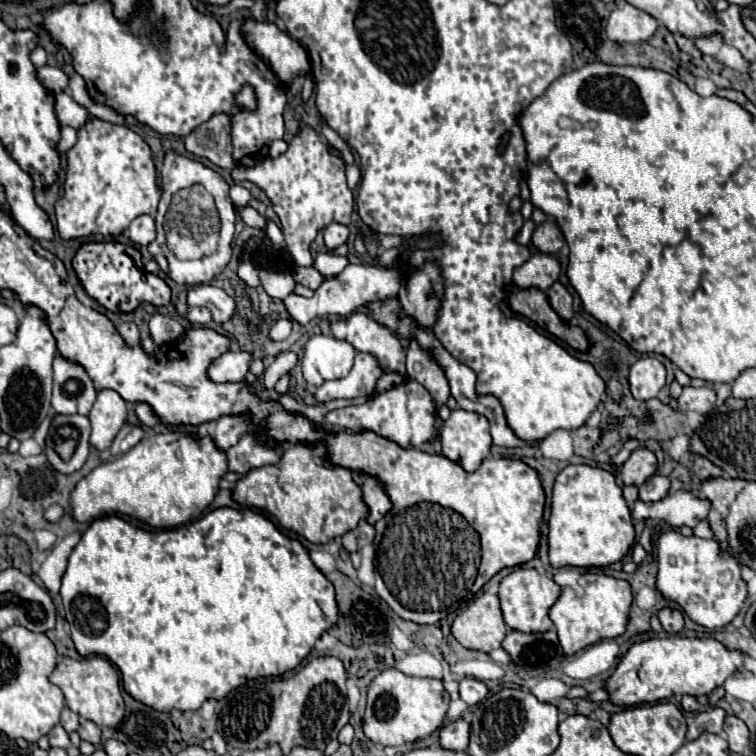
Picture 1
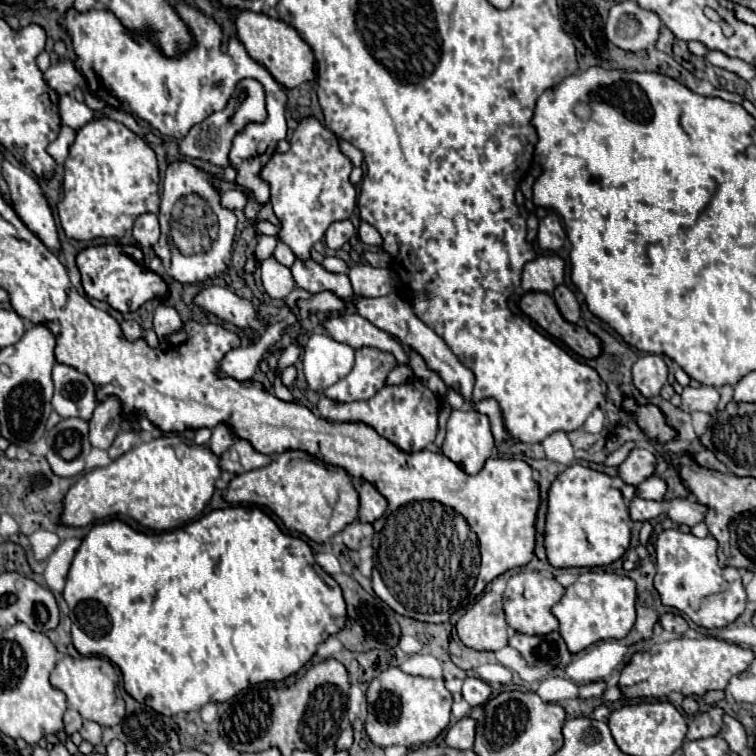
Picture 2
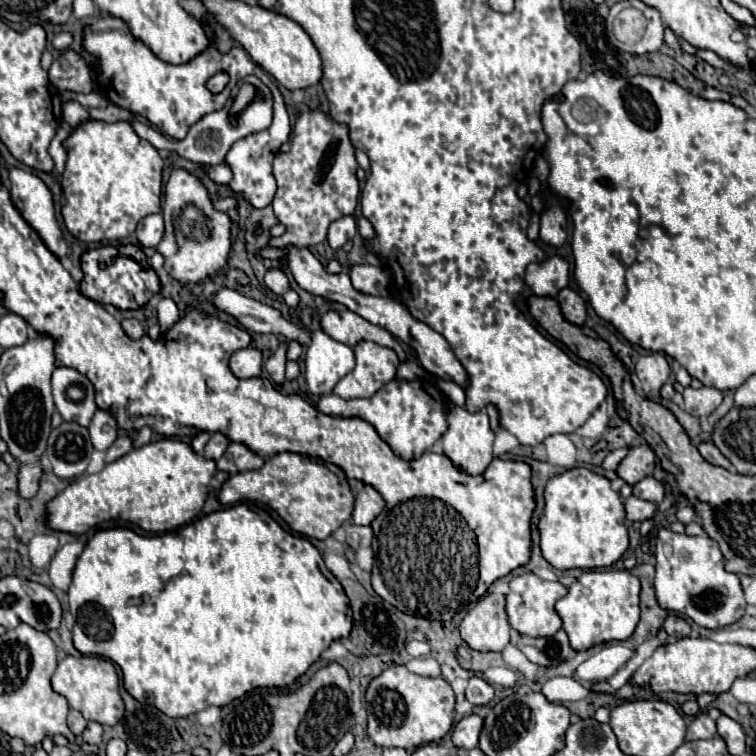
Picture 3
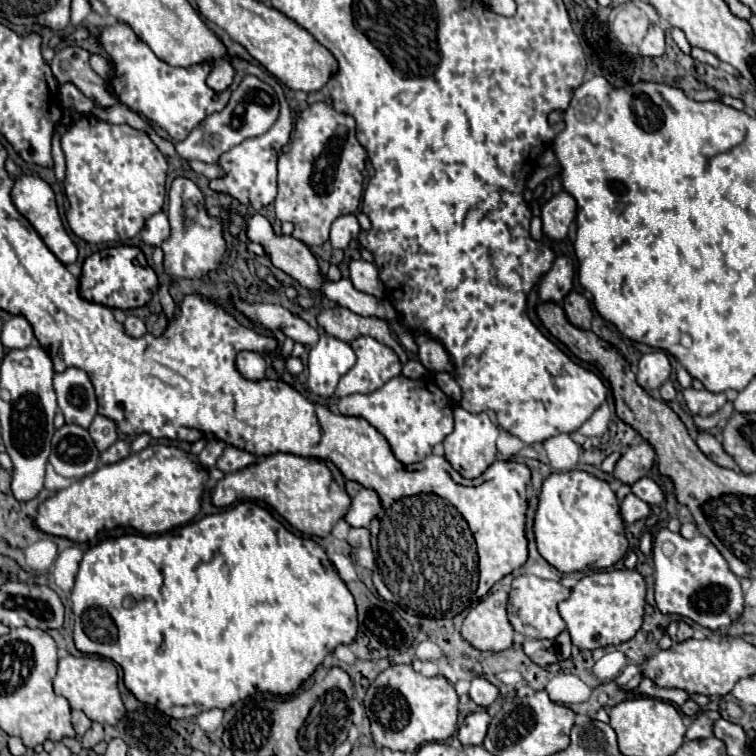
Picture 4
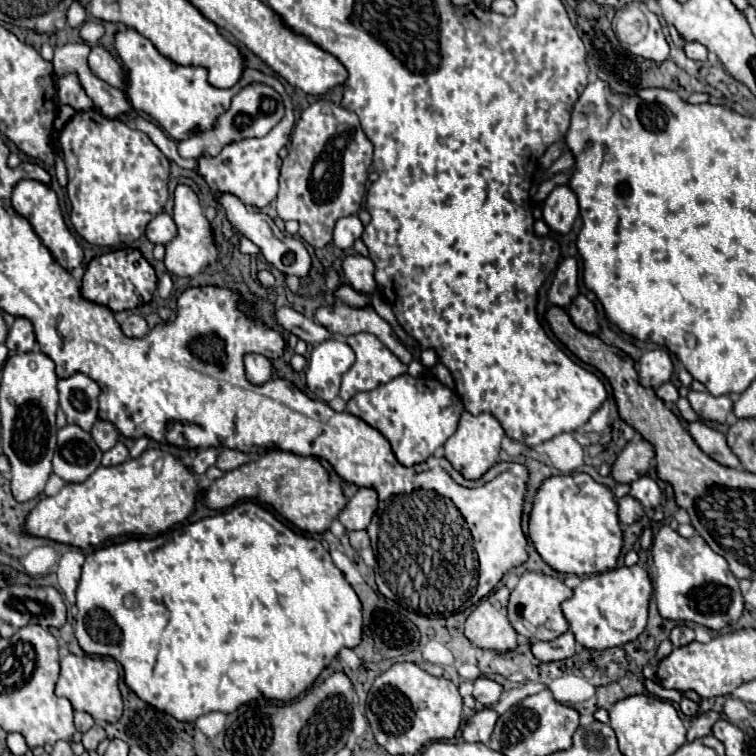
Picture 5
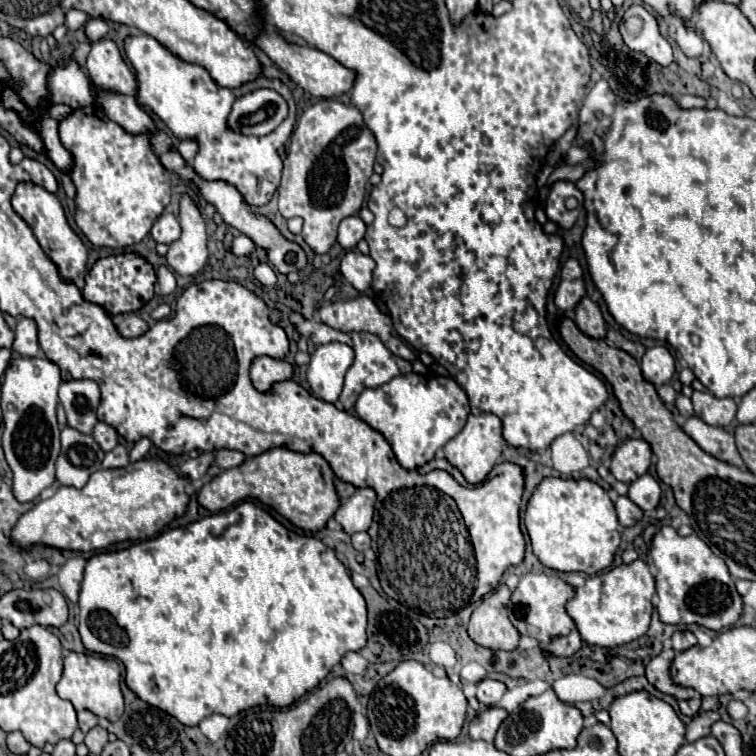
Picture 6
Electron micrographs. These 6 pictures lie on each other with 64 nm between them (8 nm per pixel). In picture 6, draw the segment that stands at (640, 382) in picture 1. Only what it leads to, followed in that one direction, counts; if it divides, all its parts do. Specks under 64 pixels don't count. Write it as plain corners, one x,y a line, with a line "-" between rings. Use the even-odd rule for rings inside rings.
654,346
648,348
642,362
642,374
648,382
656,384
666,384
672,374
674,374
674,358
666,346

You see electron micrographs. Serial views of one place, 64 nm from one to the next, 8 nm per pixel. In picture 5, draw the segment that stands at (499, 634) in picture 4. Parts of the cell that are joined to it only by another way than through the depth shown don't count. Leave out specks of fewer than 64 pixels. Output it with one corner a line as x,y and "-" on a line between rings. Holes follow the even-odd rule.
502,586
488,594
484,600
480,600
478,608
468,616
464,634
478,648
506,652
518,646
518,634
506,616
508,596
510,590

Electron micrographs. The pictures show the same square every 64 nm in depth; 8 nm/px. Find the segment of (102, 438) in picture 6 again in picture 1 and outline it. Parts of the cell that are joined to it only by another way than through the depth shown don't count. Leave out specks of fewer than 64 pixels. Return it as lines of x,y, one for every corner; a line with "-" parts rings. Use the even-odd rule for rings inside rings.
100,390
88,418
92,422
90,444
96,450
108,450
126,422
126,402
114,390

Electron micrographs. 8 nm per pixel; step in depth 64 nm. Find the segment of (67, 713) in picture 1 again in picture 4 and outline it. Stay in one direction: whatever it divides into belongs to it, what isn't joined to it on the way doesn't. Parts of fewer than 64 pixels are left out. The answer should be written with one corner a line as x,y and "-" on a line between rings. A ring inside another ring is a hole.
72,710
72,724
74,724
76,734
82,736
92,726
92,720
84,712
80,712
80,710

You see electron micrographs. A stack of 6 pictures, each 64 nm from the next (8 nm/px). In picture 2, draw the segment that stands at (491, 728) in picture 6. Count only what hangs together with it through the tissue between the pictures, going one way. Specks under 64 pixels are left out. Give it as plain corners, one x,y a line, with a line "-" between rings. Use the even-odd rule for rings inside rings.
464,716
446,730
446,744
458,750
472,750
474,736
476,736
476,720

